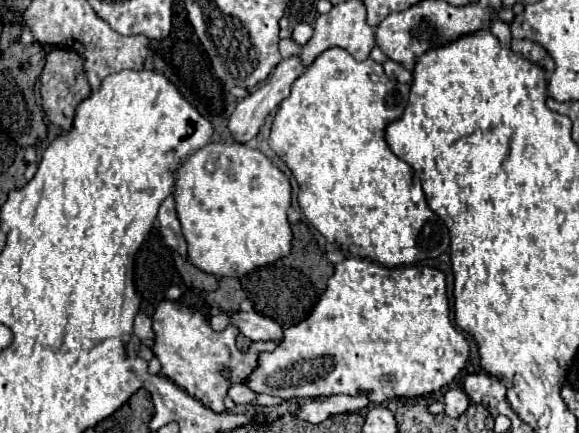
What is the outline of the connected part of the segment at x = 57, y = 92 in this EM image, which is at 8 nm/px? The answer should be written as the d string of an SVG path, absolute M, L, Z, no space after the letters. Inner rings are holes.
M52 49L46 57L46 67L40 75L40 95L42 95L42 109L48 121L60 129L70 129L76 105L90 95L90 85L82 71L82 57L74 51Z

